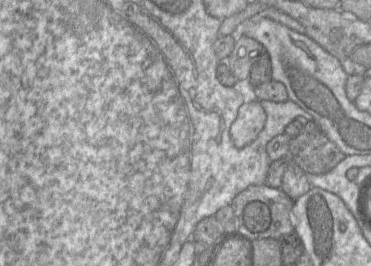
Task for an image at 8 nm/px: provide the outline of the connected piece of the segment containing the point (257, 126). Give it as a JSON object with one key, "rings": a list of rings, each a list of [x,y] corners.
{"rings":[[[255,98],[248,99],[239,108],[237,117],[230,127],[232,143],[242,148],[253,142],[263,130],[266,123],[266,114]]]}

